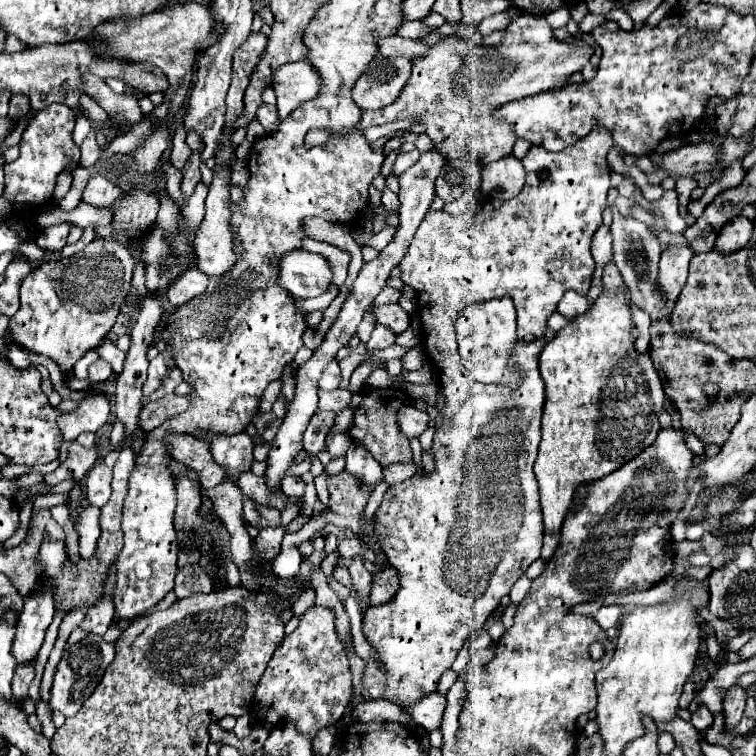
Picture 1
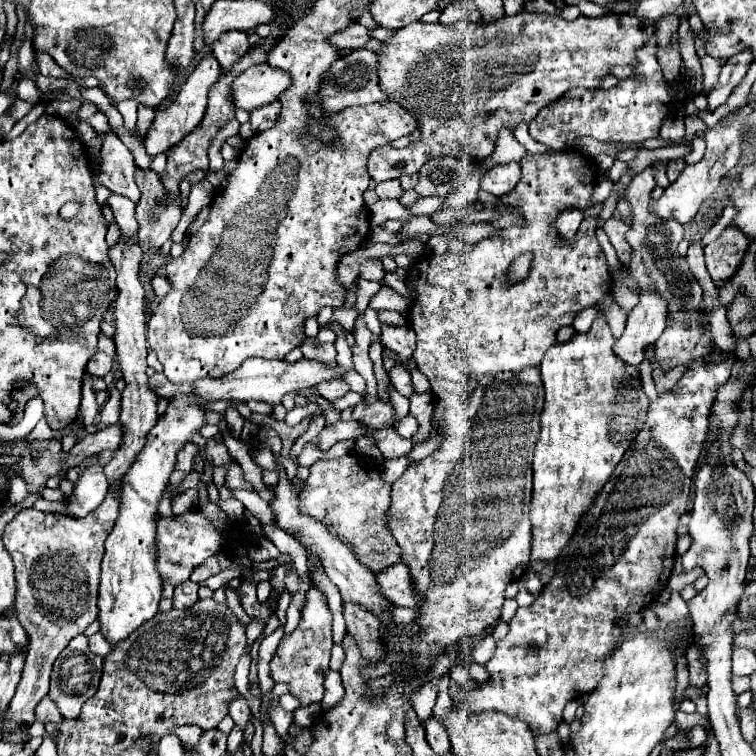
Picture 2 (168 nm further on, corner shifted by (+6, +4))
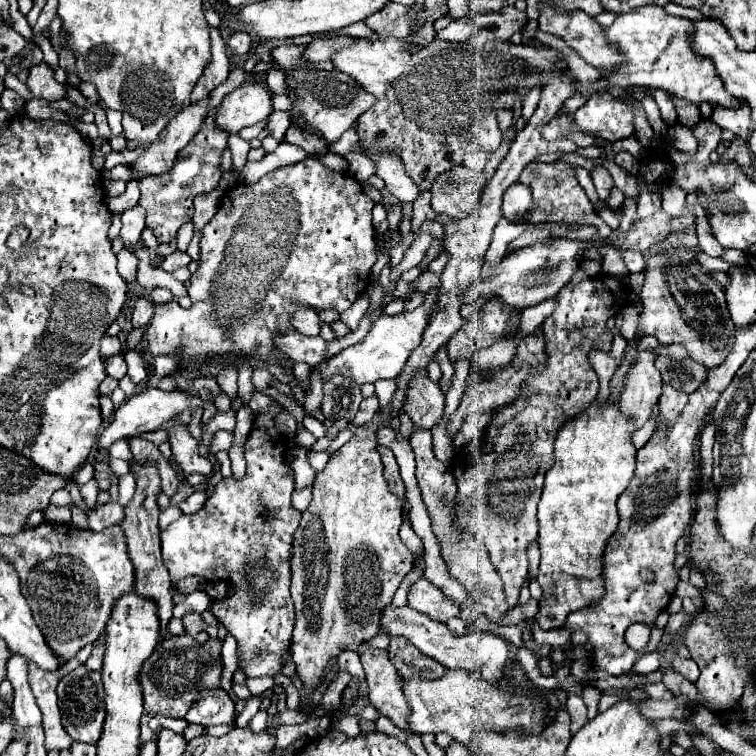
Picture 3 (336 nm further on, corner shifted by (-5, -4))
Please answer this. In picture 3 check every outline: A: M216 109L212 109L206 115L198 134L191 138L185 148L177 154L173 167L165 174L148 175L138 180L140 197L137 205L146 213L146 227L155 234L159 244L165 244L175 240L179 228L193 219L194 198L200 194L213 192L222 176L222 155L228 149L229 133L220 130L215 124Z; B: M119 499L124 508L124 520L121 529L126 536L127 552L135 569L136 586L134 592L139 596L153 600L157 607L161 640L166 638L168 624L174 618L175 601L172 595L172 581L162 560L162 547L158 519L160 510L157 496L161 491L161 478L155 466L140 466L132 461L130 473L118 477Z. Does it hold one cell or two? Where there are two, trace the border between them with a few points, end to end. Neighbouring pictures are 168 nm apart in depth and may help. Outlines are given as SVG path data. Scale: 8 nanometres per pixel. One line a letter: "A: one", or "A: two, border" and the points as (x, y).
A: one
B: two, border (129, 473), (135, 480), (135, 489), (124, 509)

